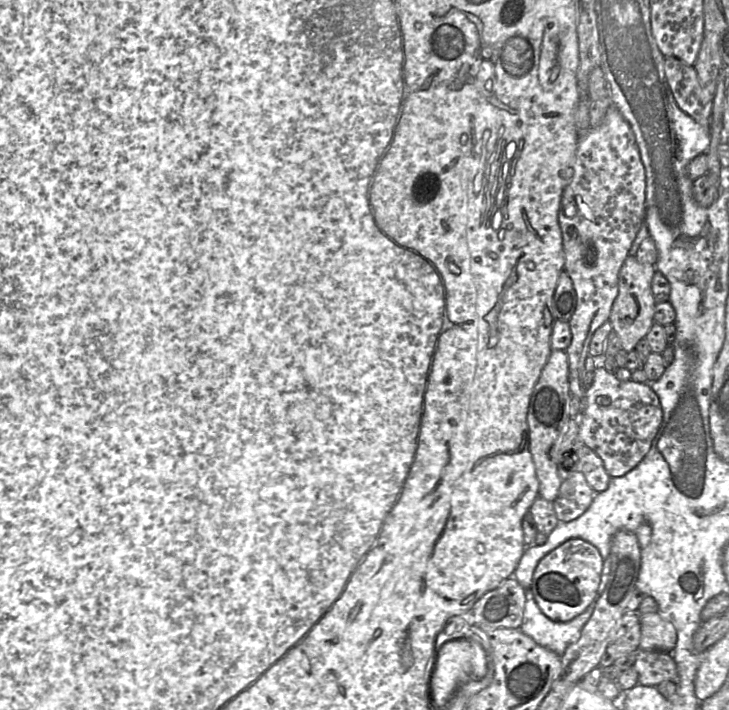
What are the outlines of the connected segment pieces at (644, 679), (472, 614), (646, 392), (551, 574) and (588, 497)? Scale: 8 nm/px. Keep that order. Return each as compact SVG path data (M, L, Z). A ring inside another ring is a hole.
M637 650L632 666L638 674L638 684L656 687L663 681L677 680L677 666L670 653Z
M512 576L503 581L498 587L493 590L486 592L480 599L478 599L474 605L464 612L463 614L454 617L451 620L459 620L464 624L463 628L467 628L466 635L450 637L445 641L452 641L458 639L470 639L476 640L485 650L486 664L487 664L487 652L490 655L490 643L489 643L489 633L496 628L519 628L522 624L523 614L525 607L525 589L517 582L517 580Z
M598 361L594 380L586 390L579 421L581 441L603 461L610 477L621 477L637 466L651 448L662 423L657 394L647 383L620 381Z
M578 538L545 555L534 570L530 587L541 612L555 622L568 622L584 612L596 596L603 561L594 545Z
M574 472L562 481L557 498L553 501L558 521L570 522L580 517L591 505L595 494L583 473Z

